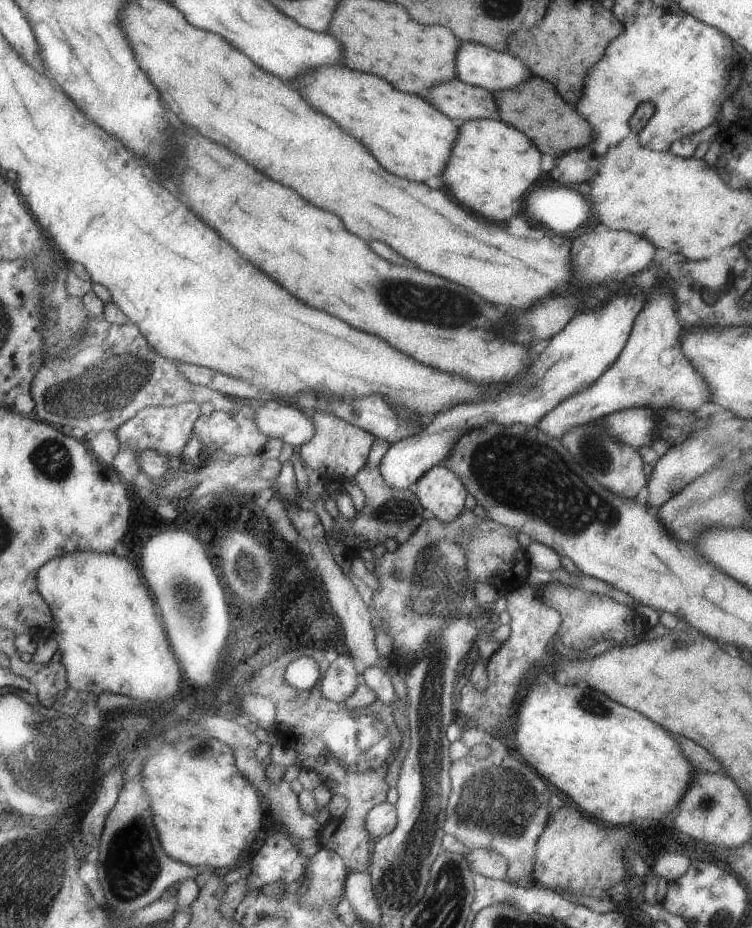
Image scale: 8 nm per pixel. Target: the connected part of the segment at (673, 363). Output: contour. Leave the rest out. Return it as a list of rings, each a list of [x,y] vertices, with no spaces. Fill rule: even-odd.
[[[655,285],[639,310],[639,314],[635,317],[635,324],[633,324],[633,330],[625,342],[625,348],[621,350],[621,354],[613,362],[613,366],[609,370],[604,370],[593,384],[585,387],[585,390],[581,390],[571,398],[567,398],[565,402],[561,402],[559,406],[555,407],[555,410],[546,414],[535,428],[541,430],[543,434],[553,436],[553,438],[563,438],[575,427],[591,423],[606,414],[631,408],[633,402],[635,402],[635,406],[649,406],[653,402],[653,408],[661,408],[661,406],[664,409],[685,408],[689,412],[699,410],[699,406],[711,408],[711,403],[707,402],[710,395],[708,386],[705,386],[705,382],[693,370],[692,364],[681,354],[679,332],[681,332],[681,324],[679,324],[677,312],[675,312],[675,300],[673,300],[671,290],[667,288],[667,285]]]

